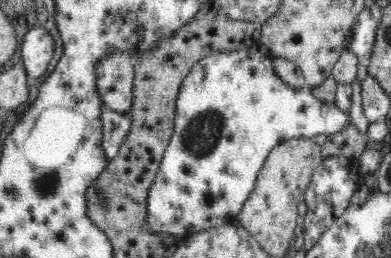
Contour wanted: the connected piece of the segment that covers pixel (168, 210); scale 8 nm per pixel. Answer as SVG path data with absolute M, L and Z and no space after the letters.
M255 45L250 46L248 49L210 53L190 68L190 72L182 81L177 97L171 139L163 152L158 172L156 172L153 183L148 190L146 200L146 226L150 227L150 231L154 231L154 234L172 235L172 237L182 241L197 232L236 223L236 216L238 216L238 212L242 210L244 202L246 202L250 194L252 194L258 173L264 166L266 157L270 154L274 146L282 143L283 140L294 137L312 138L317 134L331 135L344 130L346 125L350 125L349 114L340 111L340 107L337 104L330 102L323 105L323 103L319 99L316 99L314 94L306 88L294 89L284 83L282 79L278 78L278 73L274 70L273 59L274 56L270 54L268 47Z

